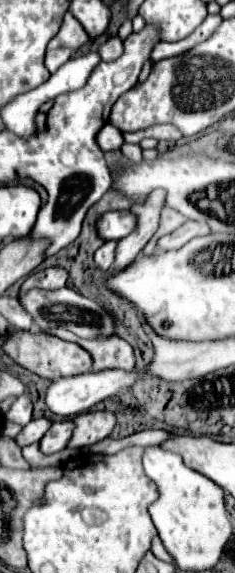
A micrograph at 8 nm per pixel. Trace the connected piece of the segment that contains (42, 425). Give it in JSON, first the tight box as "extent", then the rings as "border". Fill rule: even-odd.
{"extent":[17,417,51,447],"border":[[[45,417],[33,419],[33,421],[31,421],[29,425],[25,425],[23,431],[17,435],[17,443],[19,443],[21,447],[31,445],[31,443],[39,441],[39,439],[47,433],[47,429],[51,429],[51,421],[49,421],[49,419],[45,419]]]}

